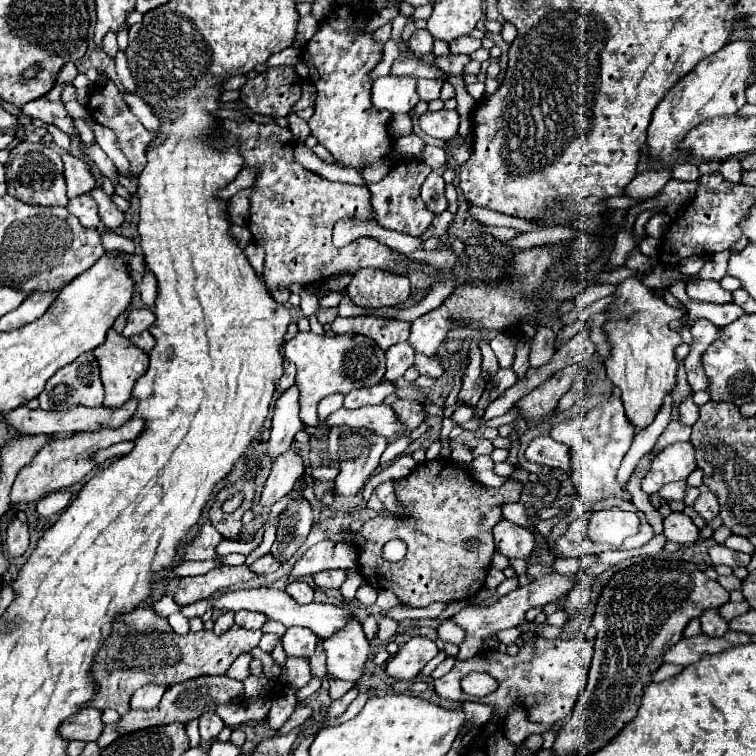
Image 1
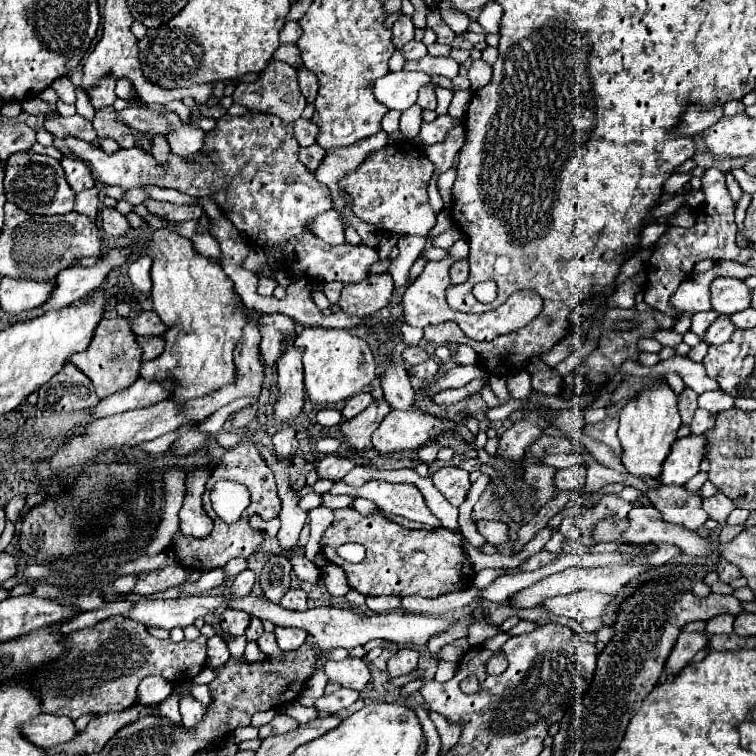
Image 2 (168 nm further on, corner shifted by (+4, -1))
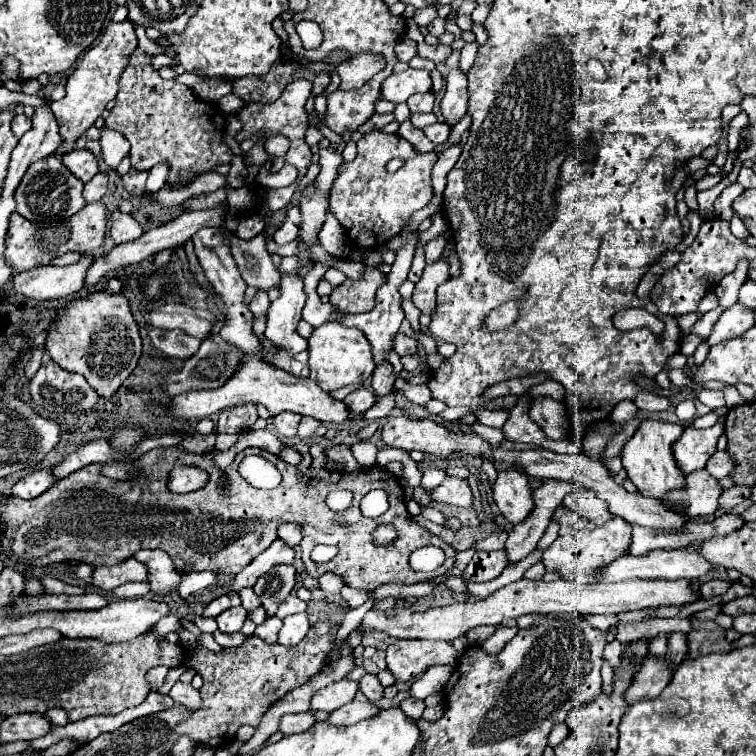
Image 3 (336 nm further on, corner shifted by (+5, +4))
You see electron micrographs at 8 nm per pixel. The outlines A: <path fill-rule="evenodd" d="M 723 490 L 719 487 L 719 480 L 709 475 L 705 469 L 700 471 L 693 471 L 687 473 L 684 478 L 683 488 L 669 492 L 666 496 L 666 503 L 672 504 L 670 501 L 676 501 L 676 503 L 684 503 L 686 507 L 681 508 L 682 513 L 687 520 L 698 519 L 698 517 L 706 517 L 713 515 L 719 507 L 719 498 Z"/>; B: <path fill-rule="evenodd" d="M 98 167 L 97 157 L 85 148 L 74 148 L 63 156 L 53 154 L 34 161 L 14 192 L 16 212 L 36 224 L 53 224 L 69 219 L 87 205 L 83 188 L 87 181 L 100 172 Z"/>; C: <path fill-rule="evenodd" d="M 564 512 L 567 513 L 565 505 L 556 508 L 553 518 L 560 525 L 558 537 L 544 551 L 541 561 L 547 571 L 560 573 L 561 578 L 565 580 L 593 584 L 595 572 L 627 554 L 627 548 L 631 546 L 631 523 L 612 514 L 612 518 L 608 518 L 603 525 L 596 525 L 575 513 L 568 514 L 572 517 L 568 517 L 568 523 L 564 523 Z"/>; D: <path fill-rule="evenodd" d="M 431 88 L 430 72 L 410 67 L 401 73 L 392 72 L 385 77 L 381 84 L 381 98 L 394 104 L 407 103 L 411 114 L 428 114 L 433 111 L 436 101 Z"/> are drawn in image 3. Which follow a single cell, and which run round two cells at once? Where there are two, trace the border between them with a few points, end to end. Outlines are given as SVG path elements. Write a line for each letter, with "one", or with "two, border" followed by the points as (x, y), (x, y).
A: one
B: two, border (61, 156), (61, 162), (84, 184)
C: one
D: two, border (430, 91), (414, 93), (406, 100), (407, 102)

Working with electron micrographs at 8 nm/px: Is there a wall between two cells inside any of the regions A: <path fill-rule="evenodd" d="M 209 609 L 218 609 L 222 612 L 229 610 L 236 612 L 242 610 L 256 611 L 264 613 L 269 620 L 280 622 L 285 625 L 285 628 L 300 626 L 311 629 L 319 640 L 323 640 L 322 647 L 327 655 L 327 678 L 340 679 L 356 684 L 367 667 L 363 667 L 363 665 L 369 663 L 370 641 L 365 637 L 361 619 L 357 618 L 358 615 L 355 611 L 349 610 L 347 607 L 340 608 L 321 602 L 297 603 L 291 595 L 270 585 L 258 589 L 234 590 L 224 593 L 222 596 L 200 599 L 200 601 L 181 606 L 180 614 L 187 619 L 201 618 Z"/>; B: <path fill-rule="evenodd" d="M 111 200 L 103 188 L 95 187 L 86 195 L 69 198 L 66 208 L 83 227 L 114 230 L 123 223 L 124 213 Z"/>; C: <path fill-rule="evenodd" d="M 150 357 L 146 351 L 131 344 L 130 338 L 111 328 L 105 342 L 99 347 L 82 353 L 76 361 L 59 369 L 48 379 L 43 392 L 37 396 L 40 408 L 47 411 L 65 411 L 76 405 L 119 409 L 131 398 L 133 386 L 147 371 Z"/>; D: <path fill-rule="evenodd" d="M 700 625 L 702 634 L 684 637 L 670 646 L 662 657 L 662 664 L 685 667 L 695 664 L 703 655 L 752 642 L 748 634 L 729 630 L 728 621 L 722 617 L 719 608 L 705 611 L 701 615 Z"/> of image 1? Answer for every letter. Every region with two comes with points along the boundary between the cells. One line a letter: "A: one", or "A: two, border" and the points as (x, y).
A: two, border (356, 618), (348, 619), (334, 633), (322, 639)
B: two, border (90, 193), (96, 205), (101, 226)
C: two, border (92, 351), (98, 363), (104, 393), (103, 405)
D: two, border (729, 630), (720, 636), (702, 634)

